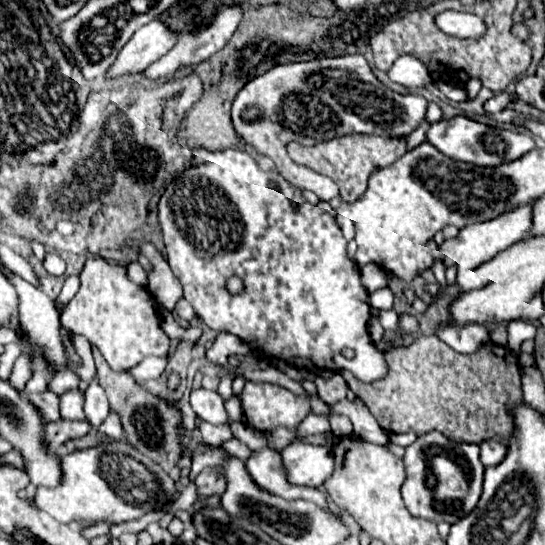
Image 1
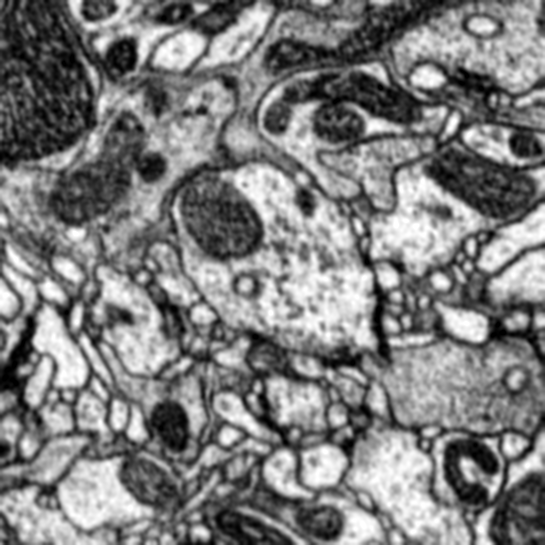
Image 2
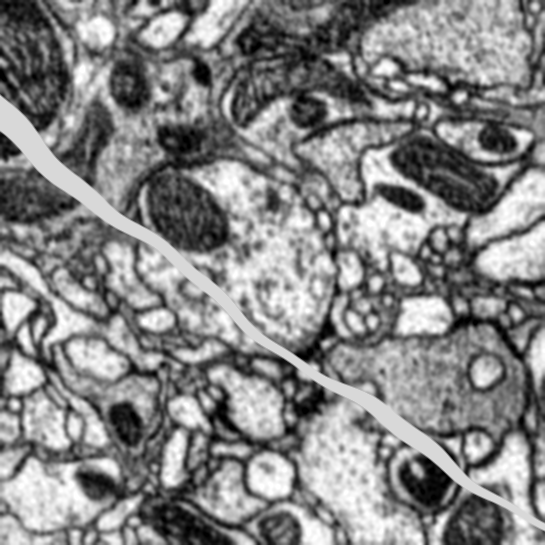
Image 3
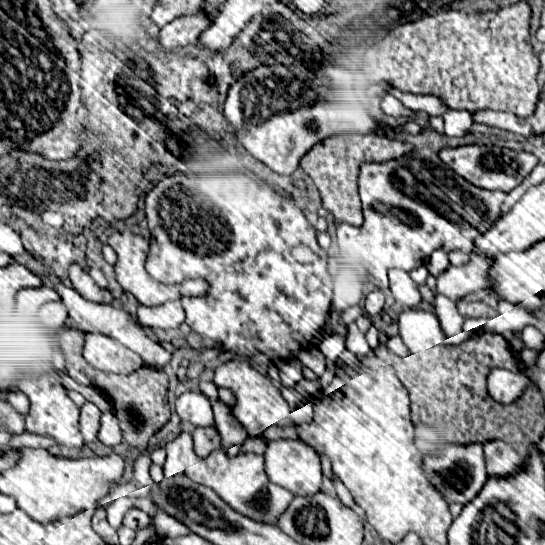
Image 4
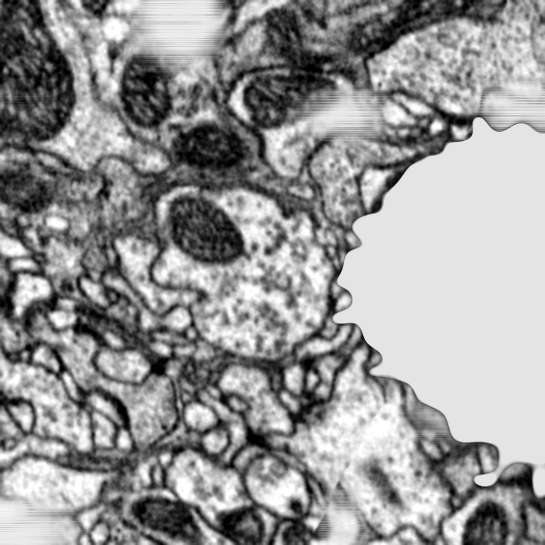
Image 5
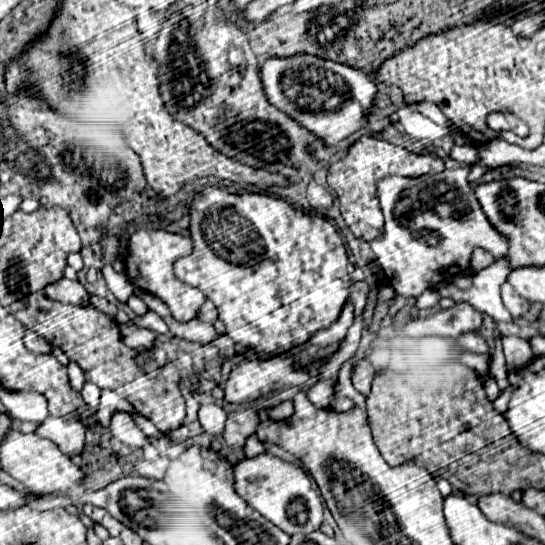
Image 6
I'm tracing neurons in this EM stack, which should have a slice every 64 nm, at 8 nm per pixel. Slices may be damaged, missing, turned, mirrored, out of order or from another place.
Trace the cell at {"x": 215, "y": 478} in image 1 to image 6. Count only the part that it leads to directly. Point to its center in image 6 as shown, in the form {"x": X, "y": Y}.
{"x": 242, "y": 425}

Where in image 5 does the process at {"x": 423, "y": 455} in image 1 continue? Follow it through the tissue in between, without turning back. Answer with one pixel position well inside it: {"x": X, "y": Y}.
{"x": 462, "y": 471}

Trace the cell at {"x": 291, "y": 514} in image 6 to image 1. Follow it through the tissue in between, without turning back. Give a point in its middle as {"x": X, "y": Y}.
{"x": 308, "y": 465}

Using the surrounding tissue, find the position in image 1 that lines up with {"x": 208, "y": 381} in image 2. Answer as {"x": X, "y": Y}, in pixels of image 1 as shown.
{"x": 190, "y": 380}

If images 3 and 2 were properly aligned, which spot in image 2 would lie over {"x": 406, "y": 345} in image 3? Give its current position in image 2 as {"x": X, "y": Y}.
{"x": 442, "y": 353}

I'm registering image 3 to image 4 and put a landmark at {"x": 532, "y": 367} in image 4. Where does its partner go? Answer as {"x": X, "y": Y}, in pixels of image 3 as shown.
{"x": 518, "y": 353}

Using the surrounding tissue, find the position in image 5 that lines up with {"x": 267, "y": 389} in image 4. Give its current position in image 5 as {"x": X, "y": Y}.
{"x": 273, "y": 395}

